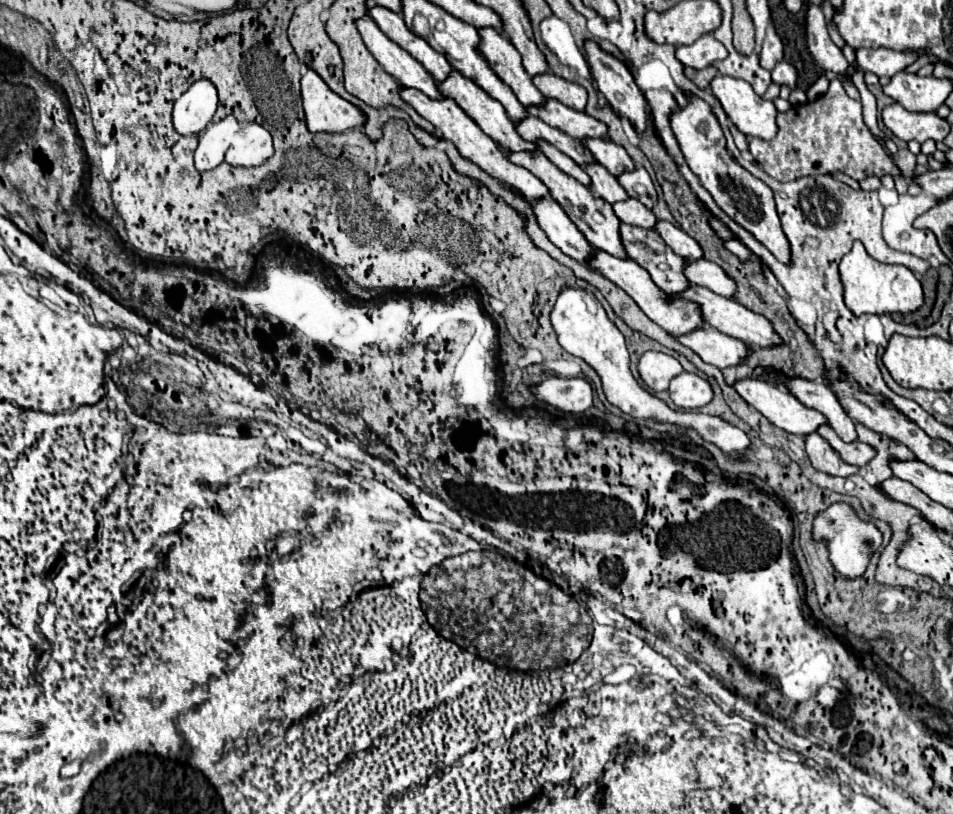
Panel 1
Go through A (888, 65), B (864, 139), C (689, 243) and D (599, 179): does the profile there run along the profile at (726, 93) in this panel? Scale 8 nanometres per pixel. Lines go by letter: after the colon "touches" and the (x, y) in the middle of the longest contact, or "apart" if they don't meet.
A: apart
B: touches (776, 124)
C: apart
D: apart

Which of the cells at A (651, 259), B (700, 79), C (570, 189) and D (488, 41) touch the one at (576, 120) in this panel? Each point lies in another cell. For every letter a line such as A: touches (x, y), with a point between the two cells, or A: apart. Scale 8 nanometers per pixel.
A: apart
B: apart
C: apart
D: touches (537, 105)

